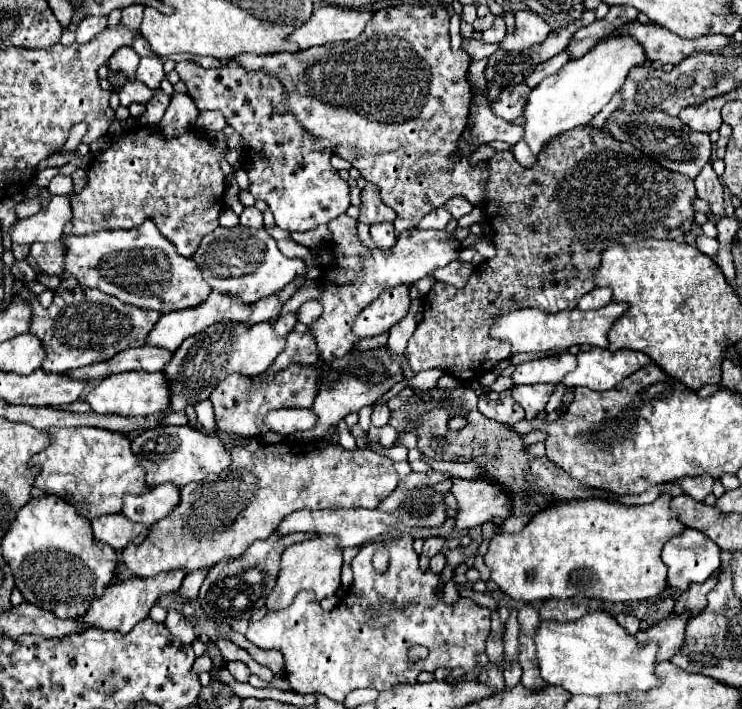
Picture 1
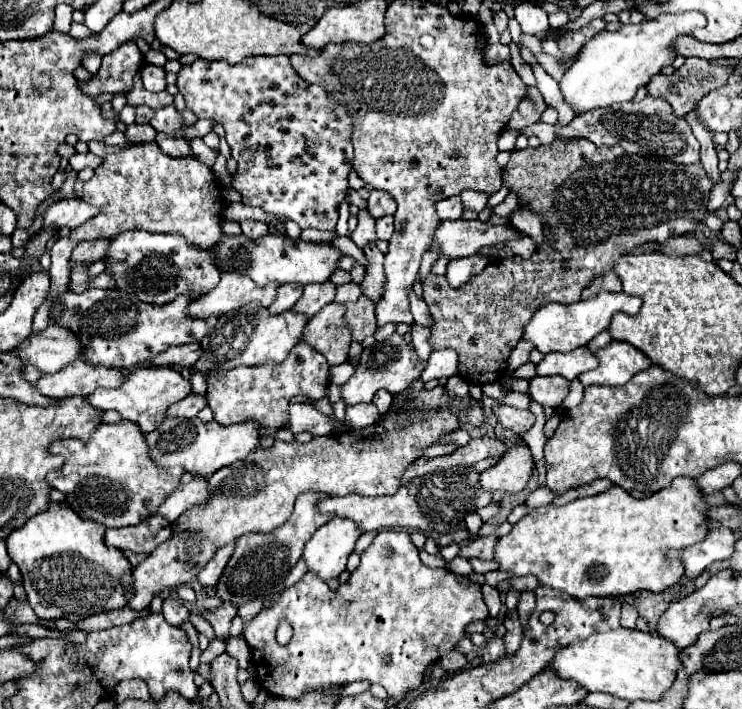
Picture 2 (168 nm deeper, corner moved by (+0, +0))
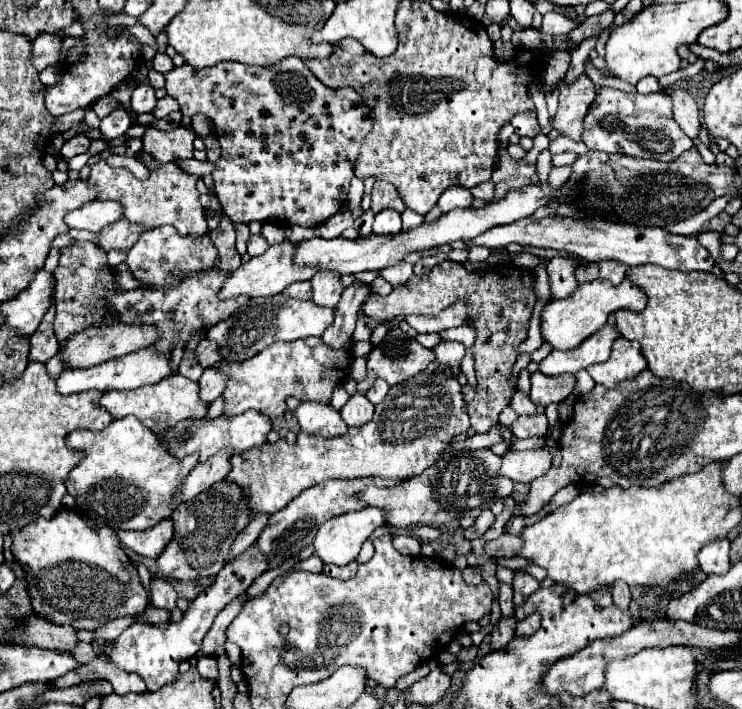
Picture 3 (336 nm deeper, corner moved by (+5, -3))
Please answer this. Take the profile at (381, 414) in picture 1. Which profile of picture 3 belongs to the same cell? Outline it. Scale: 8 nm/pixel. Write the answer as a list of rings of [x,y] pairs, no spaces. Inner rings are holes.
[[[375,382],[375,386],[367,392],[367,398],[371,400],[371,404],[379,404],[387,396],[387,390],[389,390],[387,382]]]

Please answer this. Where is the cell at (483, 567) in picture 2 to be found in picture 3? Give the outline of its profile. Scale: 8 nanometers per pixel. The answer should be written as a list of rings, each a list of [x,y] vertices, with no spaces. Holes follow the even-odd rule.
[[[520,556],[496,559],[495,563],[497,566],[506,567],[513,571],[520,569],[520,568],[524,568],[525,566],[531,564],[531,562],[529,562],[528,560],[526,560]]]

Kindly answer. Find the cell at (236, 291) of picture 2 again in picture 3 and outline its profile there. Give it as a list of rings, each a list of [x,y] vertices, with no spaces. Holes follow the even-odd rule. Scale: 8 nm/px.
[[[281,242],[271,246],[265,254],[251,258],[249,262],[241,264],[233,274],[227,276],[225,284],[219,290],[219,298],[235,298],[239,294],[249,296],[249,298],[259,298],[259,296],[275,296],[279,292],[283,292],[289,284],[293,282],[301,282],[301,280],[309,280],[315,272],[313,270],[295,270],[295,266],[291,266],[291,246],[293,242]]]

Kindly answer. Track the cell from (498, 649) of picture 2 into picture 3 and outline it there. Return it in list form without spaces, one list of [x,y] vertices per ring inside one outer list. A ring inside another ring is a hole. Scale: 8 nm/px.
[[[501,618],[499,624],[491,630],[491,638],[489,638],[489,646],[491,650],[501,650],[503,646],[507,646],[511,642],[511,638],[515,636],[515,624],[517,620],[515,618]]]

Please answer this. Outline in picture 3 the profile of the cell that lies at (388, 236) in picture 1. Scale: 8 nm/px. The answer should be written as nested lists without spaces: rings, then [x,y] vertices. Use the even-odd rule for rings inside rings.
[[[383,210],[375,216],[373,234],[379,236],[395,236],[401,232],[401,214],[395,210]]]

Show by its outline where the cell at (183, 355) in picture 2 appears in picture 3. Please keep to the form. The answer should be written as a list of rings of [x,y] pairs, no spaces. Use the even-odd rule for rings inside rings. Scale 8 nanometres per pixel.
[[[207,338],[197,344],[193,356],[195,356],[195,360],[197,360],[203,368],[209,368],[209,366],[213,366],[215,362],[221,360],[221,358],[219,358],[219,352],[215,350],[215,342],[207,342]]]

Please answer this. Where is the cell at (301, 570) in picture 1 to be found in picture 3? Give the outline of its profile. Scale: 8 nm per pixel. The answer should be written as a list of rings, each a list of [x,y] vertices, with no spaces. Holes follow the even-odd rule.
[[[371,506],[335,516],[317,530],[313,540],[315,554],[323,564],[345,566],[357,558],[359,548],[369,534],[383,524],[383,510]]]

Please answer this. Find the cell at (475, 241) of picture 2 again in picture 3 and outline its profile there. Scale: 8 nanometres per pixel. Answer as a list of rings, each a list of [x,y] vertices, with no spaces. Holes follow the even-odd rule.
[[[523,218],[519,222],[493,226],[487,232],[479,234],[477,238],[465,238],[463,244],[467,248],[473,246],[485,246],[485,248],[505,248],[507,244],[519,244],[519,246],[535,246],[535,248],[553,248],[559,252],[567,252],[573,256],[579,256],[589,262],[601,262],[601,260],[617,260],[627,266],[639,266],[639,264],[657,264],[661,268],[675,268],[675,270],[705,270],[721,276],[719,266],[699,246],[697,236],[677,236],[667,230],[659,228],[639,228],[639,226],[623,226],[623,224],[605,224],[603,226],[583,226],[583,222],[575,222],[573,218]]]

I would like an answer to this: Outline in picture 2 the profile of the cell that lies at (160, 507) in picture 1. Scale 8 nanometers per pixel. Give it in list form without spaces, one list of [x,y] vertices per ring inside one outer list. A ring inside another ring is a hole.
[[[184,473],[178,487],[158,507],[158,513],[162,517],[166,517],[170,523],[174,523],[184,511],[188,511],[194,505],[200,505],[208,499],[210,499],[208,479],[200,479],[200,477]]]

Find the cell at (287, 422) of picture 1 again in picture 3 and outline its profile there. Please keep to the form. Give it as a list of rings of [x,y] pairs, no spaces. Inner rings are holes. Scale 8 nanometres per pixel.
[[[301,402],[295,410],[295,418],[301,426],[301,432],[321,438],[337,438],[347,432],[347,424],[341,414],[331,404]]]

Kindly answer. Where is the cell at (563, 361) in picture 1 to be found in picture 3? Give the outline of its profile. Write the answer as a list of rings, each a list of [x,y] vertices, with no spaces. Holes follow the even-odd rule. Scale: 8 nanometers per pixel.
[[[603,326],[599,334],[587,338],[583,346],[577,346],[575,350],[553,350],[541,364],[539,370],[545,376],[563,376],[563,374],[577,374],[579,370],[605,362],[611,354],[611,344],[619,336],[615,326]]]

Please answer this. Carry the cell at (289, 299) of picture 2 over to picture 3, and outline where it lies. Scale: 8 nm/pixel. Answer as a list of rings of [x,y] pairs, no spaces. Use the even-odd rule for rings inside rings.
[[[295,282],[283,290],[285,298],[299,298],[299,300],[311,300],[311,284],[309,282]]]

